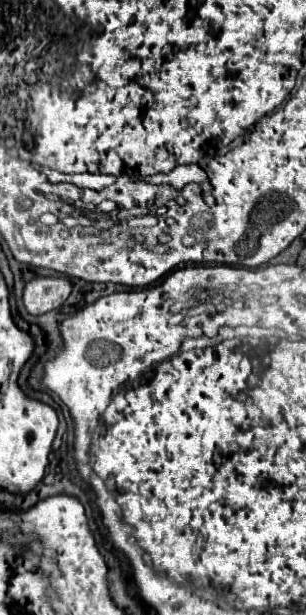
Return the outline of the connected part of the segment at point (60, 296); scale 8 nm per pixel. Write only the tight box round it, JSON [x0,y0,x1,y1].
[23,278,71,314]

